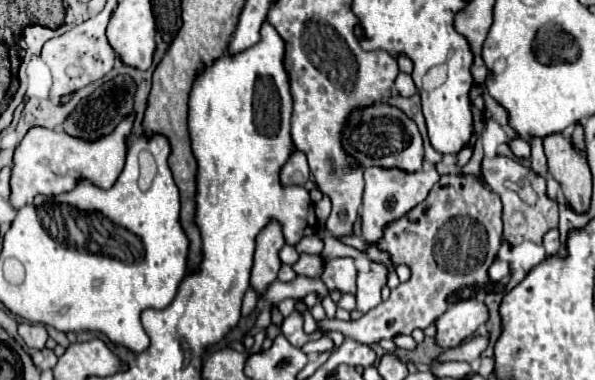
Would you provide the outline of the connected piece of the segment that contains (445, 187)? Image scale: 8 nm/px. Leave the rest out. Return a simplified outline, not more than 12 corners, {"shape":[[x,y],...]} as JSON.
{"shape":[[443,174],[379,241],[411,278],[359,320],[361,344],[425,330],[489,282],[499,196]]}

